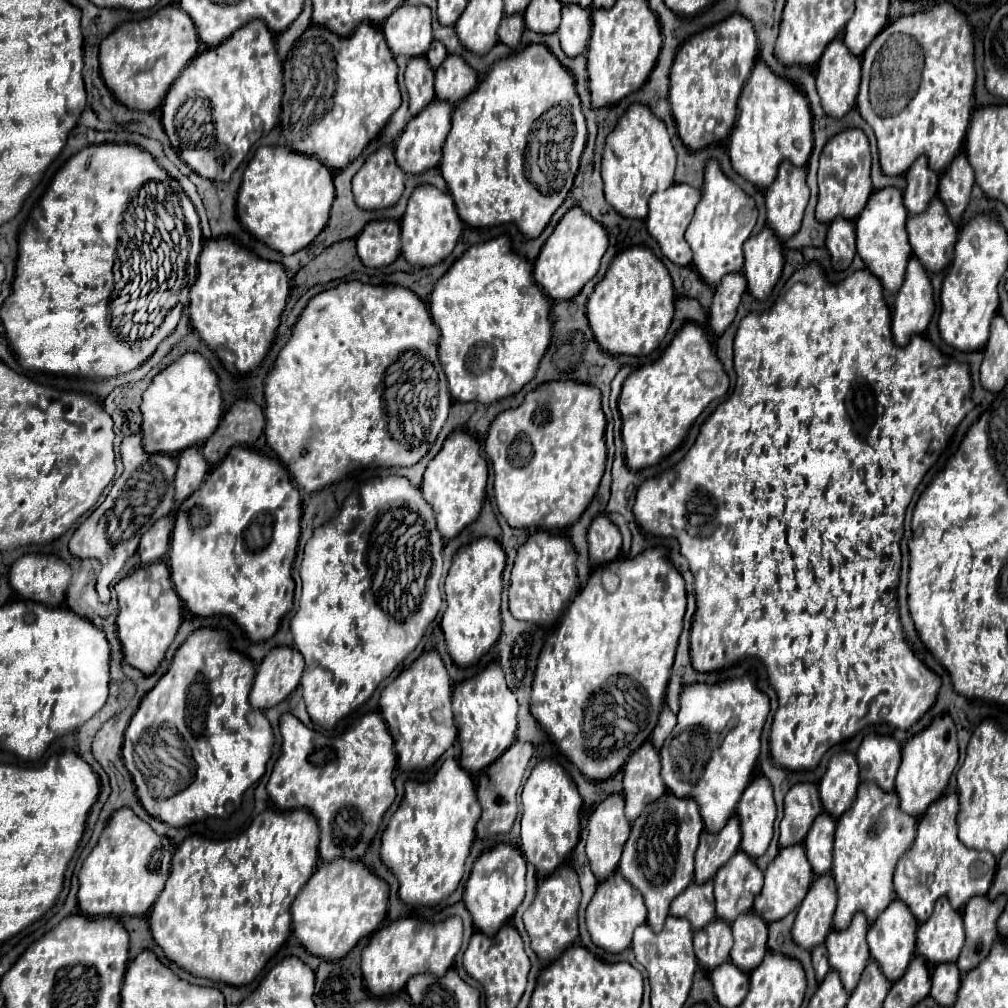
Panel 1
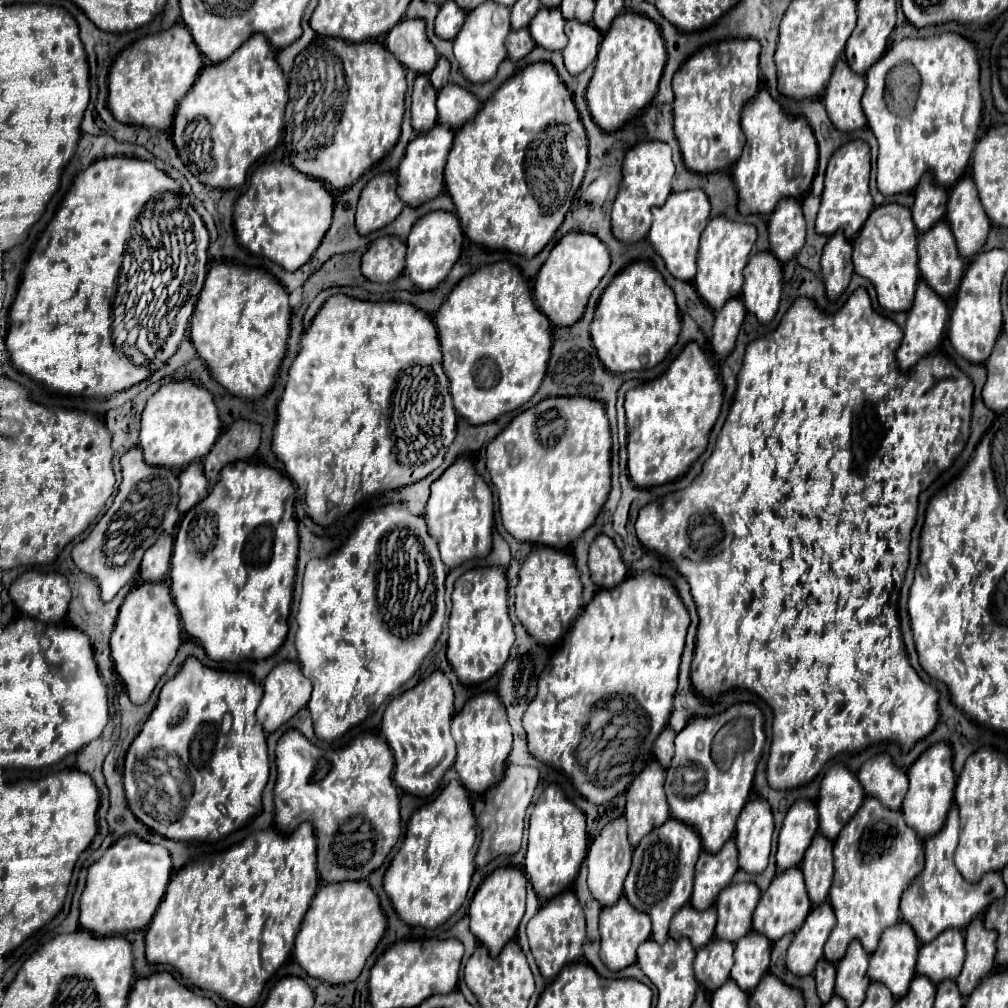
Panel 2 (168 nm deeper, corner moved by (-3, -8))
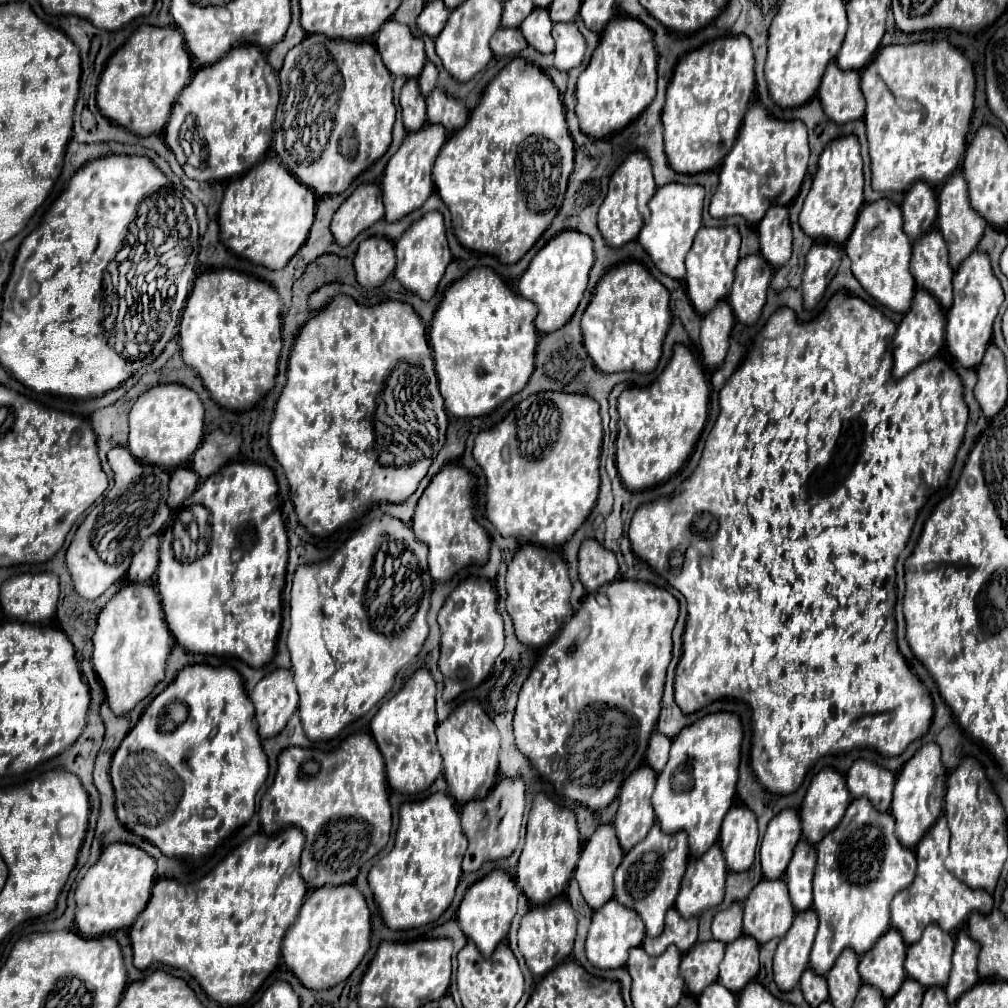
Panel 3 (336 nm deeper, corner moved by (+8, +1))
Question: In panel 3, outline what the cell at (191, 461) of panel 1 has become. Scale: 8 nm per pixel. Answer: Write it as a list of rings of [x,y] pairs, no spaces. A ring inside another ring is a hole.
[[[177,467],[171,473],[171,481],[169,481],[169,497],[167,497],[169,509],[177,509],[181,501],[197,489],[197,483],[199,477],[191,467]]]

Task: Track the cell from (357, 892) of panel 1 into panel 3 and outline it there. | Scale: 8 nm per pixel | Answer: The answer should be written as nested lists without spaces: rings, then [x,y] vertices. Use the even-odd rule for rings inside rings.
[[[355,885],[321,887],[309,893],[297,921],[289,927],[283,939],[283,961],[303,987],[323,991],[345,981],[357,969],[363,955],[369,951],[369,937],[371,915],[365,897]]]

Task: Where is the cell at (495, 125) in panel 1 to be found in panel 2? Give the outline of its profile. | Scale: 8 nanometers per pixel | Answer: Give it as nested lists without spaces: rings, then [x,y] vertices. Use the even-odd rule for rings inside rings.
[[[534,62],[510,76],[480,112],[464,124],[448,154],[444,184],[452,196],[464,234],[488,248],[506,248],[534,258],[562,224],[588,164],[588,140],[574,100],[550,62]]]

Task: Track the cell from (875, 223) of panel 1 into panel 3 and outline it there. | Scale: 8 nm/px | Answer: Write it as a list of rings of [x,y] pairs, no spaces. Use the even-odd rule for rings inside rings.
[[[887,199],[867,203],[861,209],[855,229],[845,243],[845,251],[851,259],[853,275],[871,297],[897,313],[909,311],[915,295],[915,279],[909,271],[911,241],[901,227],[901,209],[895,203]]]

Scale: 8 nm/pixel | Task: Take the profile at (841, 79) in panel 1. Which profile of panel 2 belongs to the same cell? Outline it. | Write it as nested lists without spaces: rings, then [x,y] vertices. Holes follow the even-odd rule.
[[[838,60],[824,90],[824,106],[832,124],[842,132],[852,132],[866,124],[860,106],[866,82],[862,74],[854,74],[846,60]]]

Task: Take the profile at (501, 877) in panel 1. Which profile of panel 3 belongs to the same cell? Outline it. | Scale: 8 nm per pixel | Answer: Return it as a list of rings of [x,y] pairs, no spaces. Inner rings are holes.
[[[493,871],[467,889],[457,911],[457,921],[461,931],[467,935],[469,941],[477,945],[477,949],[485,959],[489,959],[495,947],[507,937],[511,921],[517,913],[517,897],[519,897],[519,887],[505,871]]]

